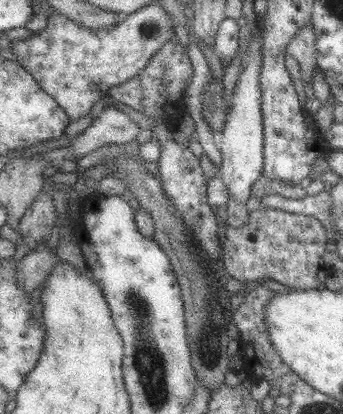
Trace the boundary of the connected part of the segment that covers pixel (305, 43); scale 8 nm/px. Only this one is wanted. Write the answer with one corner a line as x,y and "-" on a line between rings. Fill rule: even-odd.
304,27
298,35
287,45
286,53
293,56
300,64
302,81
312,84
312,73
318,70
316,60
316,34
313,27

